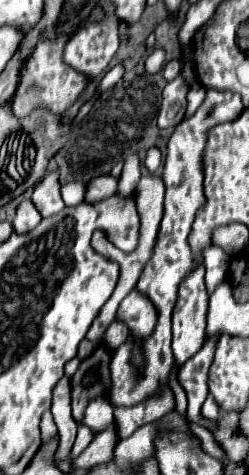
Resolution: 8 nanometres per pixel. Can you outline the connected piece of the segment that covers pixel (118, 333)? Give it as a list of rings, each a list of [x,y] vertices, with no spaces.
[[[113,321],[103,337],[103,343],[109,345],[111,349],[117,349],[121,343],[125,343],[129,339],[129,329],[127,325],[123,325],[121,321]]]

